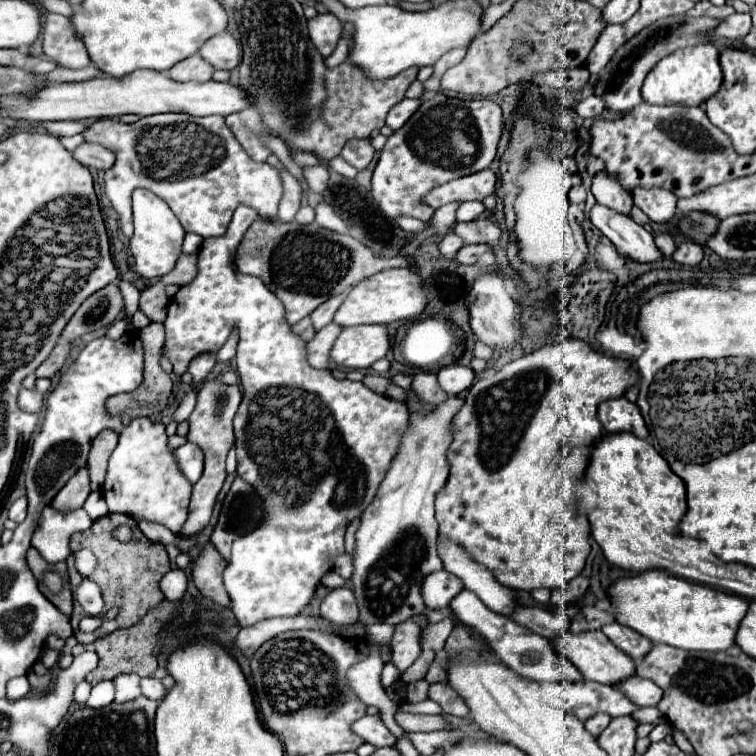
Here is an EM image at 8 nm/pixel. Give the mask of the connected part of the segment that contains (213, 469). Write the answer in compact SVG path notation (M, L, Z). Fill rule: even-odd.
M207 380L199 388L197 406L195 406L193 414L189 416L187 440L201 448L201 452L205 456L205 470L203 470L201 480L193 486L189 516L187 516L187 522L181 528L181 536L185 536L185 538L201 532L211 520L215 498L217 498L219 490L223 488L223 482L225 482L225 476L227 476L225 474L225 456L227 456L227 452L229 452L229 448L235 440L235 436L233 436L233 416L237 412L239 402L241 402L241 390L237 386L227 386L227 384L221 384L217 380Z

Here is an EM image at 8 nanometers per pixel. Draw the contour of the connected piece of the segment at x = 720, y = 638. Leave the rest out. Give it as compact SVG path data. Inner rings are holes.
M647 570L635 578L621 578L609 592L611 614L619 624L631 626L653 644L669 644L691 652L717 652L735 646L737 626L749 610L749 600L737 594L667 576L663 570Z

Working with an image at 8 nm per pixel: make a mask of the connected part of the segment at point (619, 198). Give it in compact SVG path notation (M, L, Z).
M601 170L595 174L591 192L599 204L609 206L611 210L617 210L621 214L629 214L633 208L631 190L625 190L625 186L621 186L619 178L609 174L607 170Z

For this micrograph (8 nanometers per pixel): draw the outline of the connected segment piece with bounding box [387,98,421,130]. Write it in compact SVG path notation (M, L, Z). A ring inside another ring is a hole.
M403 98L401 102L397 102L389 114L387 114L387 126L391 130L399 130L411 116L413 112L421 106L421 100L409 100L409 98Z

